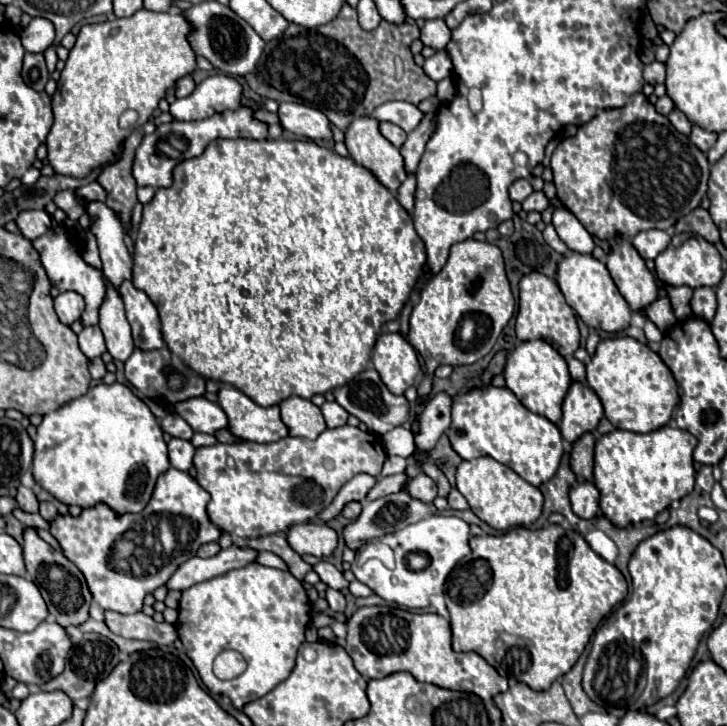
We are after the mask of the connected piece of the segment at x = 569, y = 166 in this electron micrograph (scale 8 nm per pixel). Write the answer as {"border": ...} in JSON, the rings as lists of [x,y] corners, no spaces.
{"border":[[[638,92],[628,98],[622,108],[610,108],[594,116],[578,128],[578,134],[562,140],[554,154],[550,168],[554,172],[554,186],[562,204],[586,226],[592,236],[614,238],[616,234],[634,238],[642,230],[668,230],[700,206],[706,194],[710,164],[706,154],[696,148],[688,136],[680,134],[666,116],[660,116],[648,98]]]}

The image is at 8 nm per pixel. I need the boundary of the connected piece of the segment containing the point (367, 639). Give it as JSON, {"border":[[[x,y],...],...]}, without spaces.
{"border":[[[364,606],[364,608],[358,608],[350,620],[348,620],[348,644],[346,644],[346,652],[350,654],[356,670],[366,676],[366,678],[384,678],[388,674],[394,674],[394,672],[410,672],[418,682],[430,682],[430,684],[436,684],[440,688],[448,688],[448,690],[458,690],[458,692],[472,692],[476,694],[483,701],[488,701],[493,699],[498,693],[502,693],[508,690],[508,678],[500,676],[480,654],[476,652],[454,652],[452,646],[450,646],[450,622],[446,618],[442,618],[440,614],[412,614],[408,610],[402,610],[398,606]]]}

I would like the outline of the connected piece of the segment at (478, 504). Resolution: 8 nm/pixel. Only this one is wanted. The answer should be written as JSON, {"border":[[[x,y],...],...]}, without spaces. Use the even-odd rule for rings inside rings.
{"border":[[[482,456],[470,462],[460,462],[456,470],[456,488],[468,500],[470,510],[488,526],[508,530],[512,526],[530,526],[542,514],[542,492],[520,478],[512,468]]]}

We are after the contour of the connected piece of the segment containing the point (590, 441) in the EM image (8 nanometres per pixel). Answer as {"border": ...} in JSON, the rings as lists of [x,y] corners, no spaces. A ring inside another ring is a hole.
{"border":[[[584,434],[580,440],[572,444],[570,466],[572,472],[582,480],[590,480],[594,472],[594,442],[596,440],[592,434]]]}

